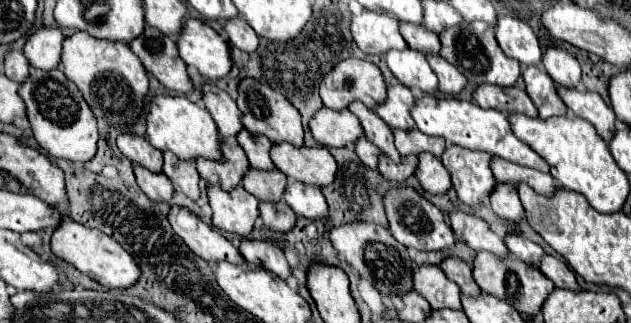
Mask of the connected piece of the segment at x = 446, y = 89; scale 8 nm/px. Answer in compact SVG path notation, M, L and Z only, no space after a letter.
M427 55L427 63L439 79L439 93L443 93L445 97L459 95L461 89L467 85L467 79L457 71L457 67L445 63L443 57Z

